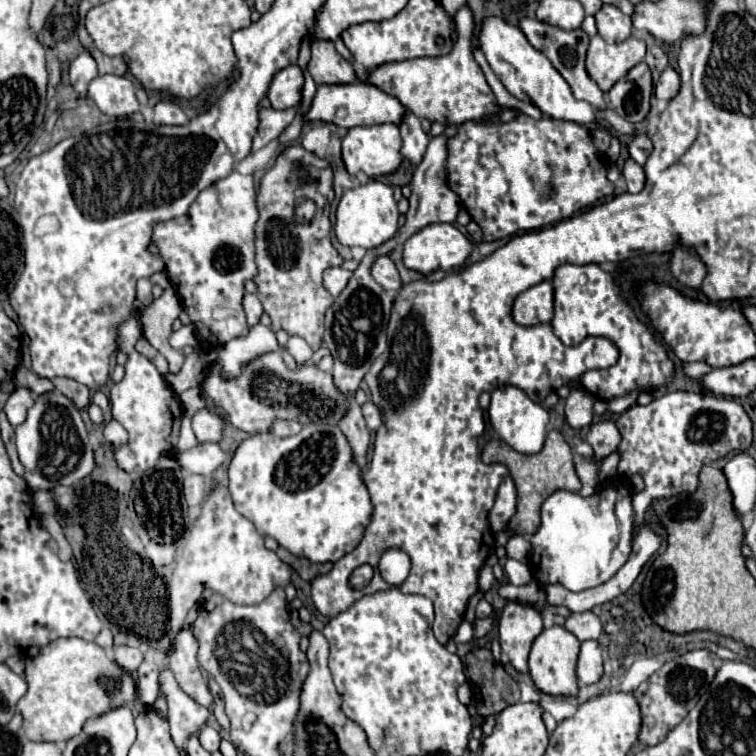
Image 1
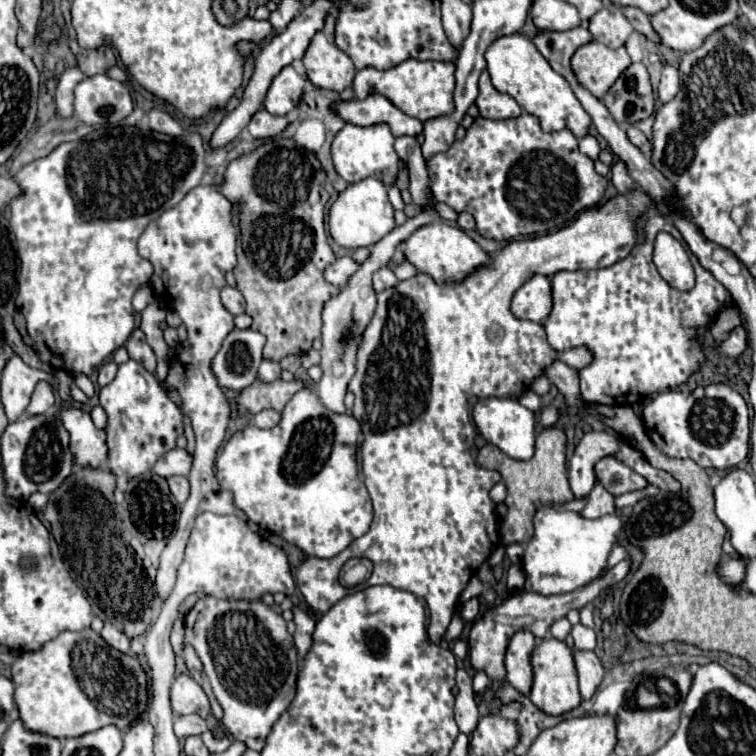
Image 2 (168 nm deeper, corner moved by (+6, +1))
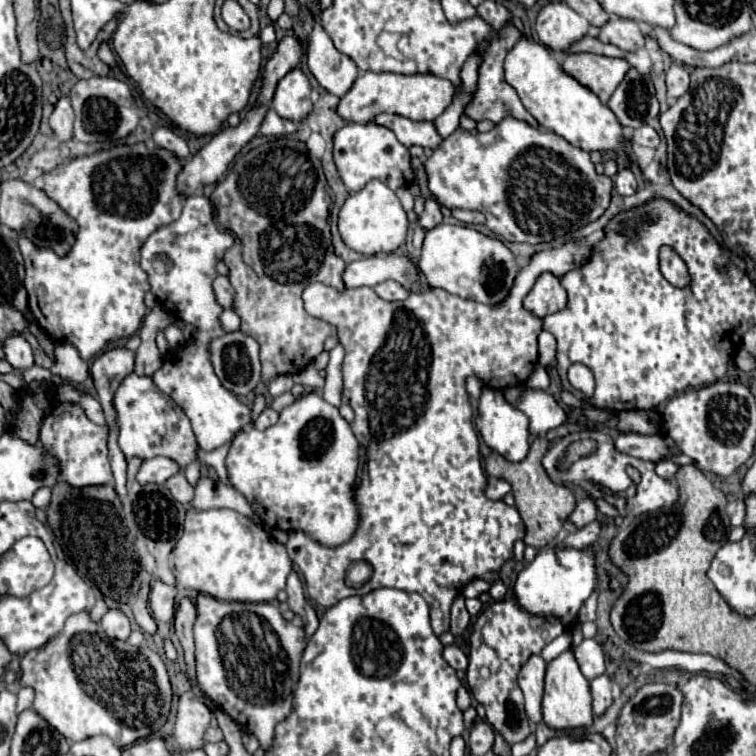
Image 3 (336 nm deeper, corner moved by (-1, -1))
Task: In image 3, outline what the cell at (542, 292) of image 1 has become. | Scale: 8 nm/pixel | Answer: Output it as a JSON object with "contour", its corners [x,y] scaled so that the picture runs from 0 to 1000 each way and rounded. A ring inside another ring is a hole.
{"contour":[[[720,360],[712,365],[709,376],[693,394],[693,407],[706,413],[709,418],[720,421],[725,415],[746,410],[749,399],[751,399],[751,392],[741,376],[741,368],[728,360]]]}

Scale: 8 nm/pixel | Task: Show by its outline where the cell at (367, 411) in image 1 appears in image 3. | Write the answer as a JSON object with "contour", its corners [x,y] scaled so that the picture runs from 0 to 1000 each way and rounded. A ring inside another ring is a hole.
{"contour":[[[399,521],[386,537],[370,545],[370,556],[352,566],[339,569],[336,563],[317,569],[302,595],[299,619],[307,643],[320,651],[333,675],[357,696],[376,704],[402,701],[415,714],[431,722],[447,722],[466,712],[474,696],[474,672],[468,667],[468,635],[474,622],[476,587],[463,569],[463,561],[447,548],[447,540],[429,532],[421,521]]]}

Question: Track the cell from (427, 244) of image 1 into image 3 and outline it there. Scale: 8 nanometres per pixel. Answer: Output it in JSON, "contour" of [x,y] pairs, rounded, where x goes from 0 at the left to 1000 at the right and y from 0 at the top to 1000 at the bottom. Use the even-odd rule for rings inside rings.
{"contour":[[[579,296],[563,307],[553,354],[571,381],[585,381],[643,405],[659,405],[669,397],[669,389],[675,389],[675,378],[680,378],[680,368],[688,357],[683,339],[664,317],[608,296]]]}

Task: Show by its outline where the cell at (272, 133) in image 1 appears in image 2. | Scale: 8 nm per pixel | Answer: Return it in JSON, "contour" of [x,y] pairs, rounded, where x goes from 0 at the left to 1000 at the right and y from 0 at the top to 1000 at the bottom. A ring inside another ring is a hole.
{"contour":[[[345,143],[343,148],[337,148],[337,153],[332,156],[327,172],[335,183],[361,183],[366,177],[372,177],[380,169],[380,156],[377,153],[361,153],[356,151],[351,143]]]}

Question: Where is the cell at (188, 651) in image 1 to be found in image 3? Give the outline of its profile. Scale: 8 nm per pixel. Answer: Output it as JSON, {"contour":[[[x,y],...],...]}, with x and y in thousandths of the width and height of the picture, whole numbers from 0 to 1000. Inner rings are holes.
{"contour":[[[249,913],[238,921],[230,963],[230,981],[241,995],[270,989],[270,968],[278,958],[278,939]]]}

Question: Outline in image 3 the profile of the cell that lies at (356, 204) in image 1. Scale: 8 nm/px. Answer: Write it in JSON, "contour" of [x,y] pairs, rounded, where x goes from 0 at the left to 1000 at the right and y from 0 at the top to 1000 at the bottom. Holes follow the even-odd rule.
{"contour":[[[492,238],[476,254],[468,254],[458,262],[450,278],[447,304],[452,310],[455,323],[474,336],[516,336],[534,323],[540,307],[540,288],[526,259],[503,238]]]}

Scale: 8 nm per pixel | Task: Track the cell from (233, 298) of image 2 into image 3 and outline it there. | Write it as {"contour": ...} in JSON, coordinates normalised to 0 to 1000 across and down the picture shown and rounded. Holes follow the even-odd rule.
{"contour":[[[286,365],[283,373],[280,373],[280,381],[283,381],[283,392],[288,397],[288,402],[294,407],[307,407],[307,394],[310,394],[310,381],[307,381],[307,389],[304,389],[304,373],[299,365]]]}

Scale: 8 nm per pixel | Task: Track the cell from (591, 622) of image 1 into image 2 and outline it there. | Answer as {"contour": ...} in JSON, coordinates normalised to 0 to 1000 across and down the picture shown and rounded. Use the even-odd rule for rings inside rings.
{"contour":[[[761,825],[758,833],[755,833],[755,841],[758,841],[761,857],[766,857],[766,860],[784,860],[787,857],[787,836],[784,836],[784,831],[776,831],[771,825]]]}

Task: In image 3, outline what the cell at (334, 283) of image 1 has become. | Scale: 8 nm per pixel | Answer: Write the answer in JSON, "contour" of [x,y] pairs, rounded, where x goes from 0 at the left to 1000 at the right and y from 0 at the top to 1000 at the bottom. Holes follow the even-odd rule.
{"contour":[[[505,336],[503,339],[487,339],[479,344],[466,347],[455,360],[455,376],[458,381],[474,381],[474,378],[497,378],[508,370],[524,370],[537,384],[553,370],[553,357],[545,349],[540,339],[526,336]]]}

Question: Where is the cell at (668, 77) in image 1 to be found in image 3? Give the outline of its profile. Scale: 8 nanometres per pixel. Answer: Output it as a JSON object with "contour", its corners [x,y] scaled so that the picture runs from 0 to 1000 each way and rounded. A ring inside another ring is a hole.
{"contour":[[[892,82],[886,87],[884,98],[881,98],[881,114],[884,114],[884,127],[886,130],[905,127],[910,122],[910,116],[913,116],[913,98],[910,98],[910,93],[902,85]]]}

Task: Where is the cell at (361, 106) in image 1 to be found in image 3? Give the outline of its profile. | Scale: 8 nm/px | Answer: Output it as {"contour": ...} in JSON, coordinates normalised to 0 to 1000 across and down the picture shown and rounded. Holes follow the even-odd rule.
{"contour":[[[503,151],[497,153],[497,164],[519,172],[529,190],[537,196],[558,193],[558,196],[579,196],[585,190],[585,180],[579,177],[571,161],[548,161],[526,151]]]}

